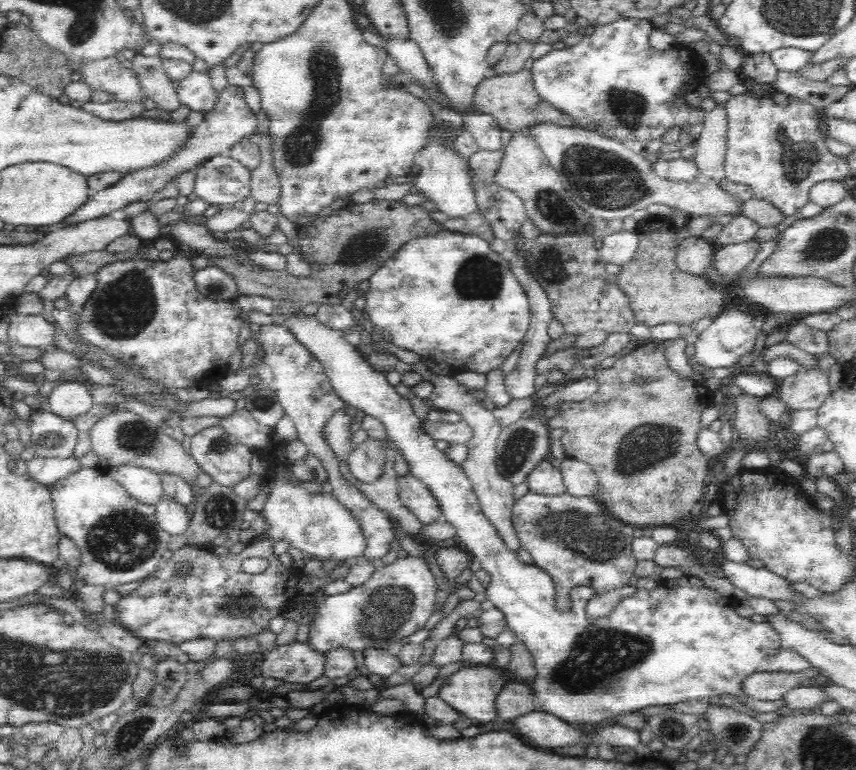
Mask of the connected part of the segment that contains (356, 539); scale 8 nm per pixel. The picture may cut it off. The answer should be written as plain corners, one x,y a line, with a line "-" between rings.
276,475
269,497
259,512
269,525
267,533
260,534
256,539
268,539
272,544
279,540
288,540
290,546
298,548
324,560
337,563
350,563
362,557
366,550
366,537
351,510
348,510
336,497
328,493
310,493
291,483
284,483

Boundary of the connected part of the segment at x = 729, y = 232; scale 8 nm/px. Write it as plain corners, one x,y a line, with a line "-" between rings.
738,214
722,227
714,240
708,240
708,242
711,242
712,251
716,253
720,248
753,240
758,229
759,226
752,219

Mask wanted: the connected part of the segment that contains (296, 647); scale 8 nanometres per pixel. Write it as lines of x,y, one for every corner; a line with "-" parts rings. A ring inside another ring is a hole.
294,642
269,650
258,663
261,675
278,678
286,682
308,684
322,676
325,668
325,654
314,651
309,645

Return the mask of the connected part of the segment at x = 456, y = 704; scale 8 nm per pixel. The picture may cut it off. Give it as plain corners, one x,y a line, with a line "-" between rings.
466,665
458,672
444,678
437,695
464,718
474,718
478,722
490,722
494,718
497,720
495,709
496,695
511,678
507,671
497,668
495,665

